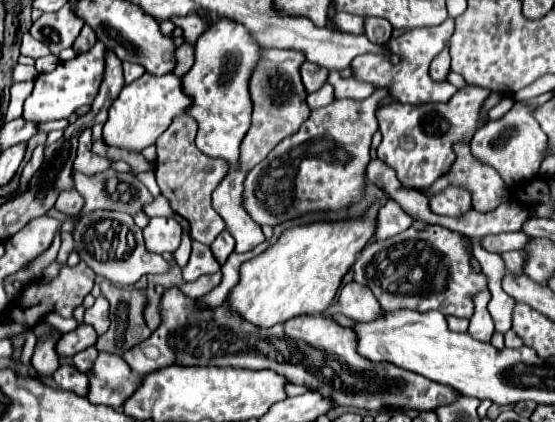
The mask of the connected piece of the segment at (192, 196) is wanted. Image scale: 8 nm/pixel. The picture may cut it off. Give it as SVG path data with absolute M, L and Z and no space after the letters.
M179 115L167 127L167 131L157 139L157 161L155 161L155 175L161 187L161 195L165 195L177 215L189 221L191 237L205 245L211 245L213 239L225 229L223 219L211 207L211 193L213 189L227 177L229 163L225 159L215 159L201 153L195 145L197 123L187 117Z

